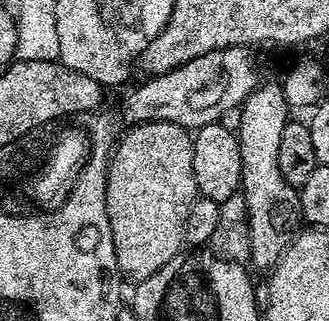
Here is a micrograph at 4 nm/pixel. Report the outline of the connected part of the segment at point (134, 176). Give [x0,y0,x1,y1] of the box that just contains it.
[106,122,197,282]

